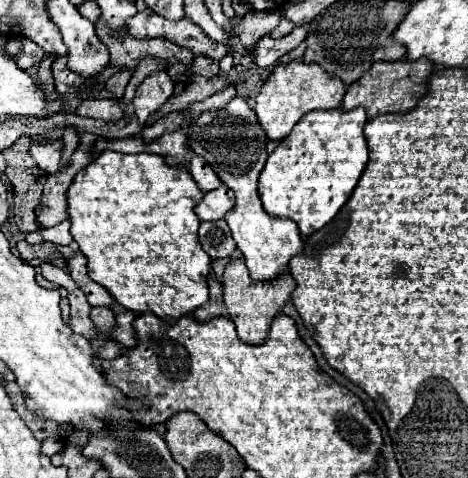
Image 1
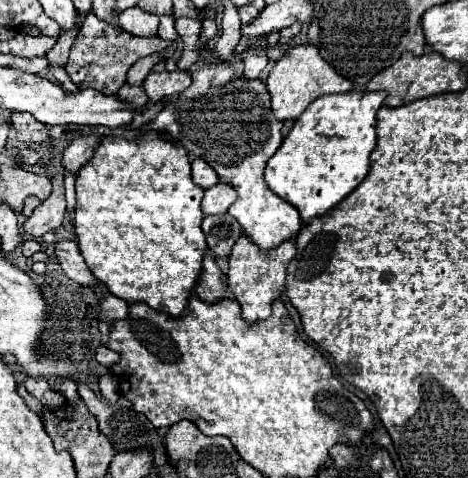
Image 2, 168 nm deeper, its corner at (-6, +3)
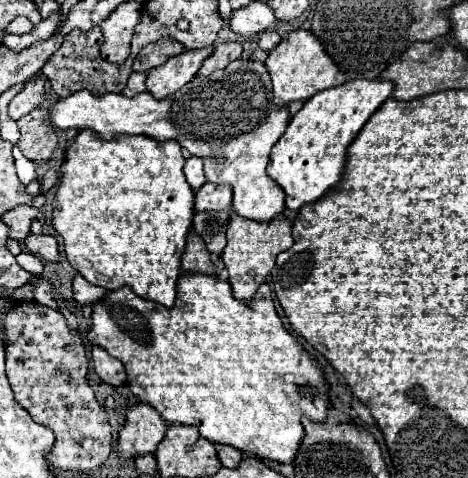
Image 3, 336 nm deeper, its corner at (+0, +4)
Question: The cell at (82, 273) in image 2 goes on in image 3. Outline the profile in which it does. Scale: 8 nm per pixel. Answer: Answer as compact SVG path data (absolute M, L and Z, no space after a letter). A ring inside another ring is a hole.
M28 233L22 239L26 251L44 257L46 261L56 261L58 259L58 241L52 235L32 235Z

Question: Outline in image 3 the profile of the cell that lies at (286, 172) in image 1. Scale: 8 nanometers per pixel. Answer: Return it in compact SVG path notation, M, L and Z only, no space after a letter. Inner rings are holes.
M352 79L344 85L318 91L290 119L286 133L278 139L270 153L268 175L286 193L286 207L298 211L306 203L324 197L342 177L346 165L346 149L370 115L392 95L392 81Z

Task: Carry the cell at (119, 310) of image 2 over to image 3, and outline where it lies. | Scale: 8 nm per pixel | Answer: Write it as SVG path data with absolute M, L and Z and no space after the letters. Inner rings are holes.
M76 275L74 281L72 281L72 289L74 289L74 299L78 303L86 303L86 305L92 305L96 303L98 299L102 299L106 295L106 289L98 287L98 285L92 285L88 283L82 275Z

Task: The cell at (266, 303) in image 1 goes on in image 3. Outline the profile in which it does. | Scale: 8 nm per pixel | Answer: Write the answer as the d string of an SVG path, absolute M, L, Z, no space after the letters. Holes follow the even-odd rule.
M230 211L230 225L226 231L228 245L222 253L222 259L226 263L226 269L230 273L230 285L234 291L234 297L240 301L250 301L252 295L256 293L258 285L262 285L268 277L268 273L274 267L276 255L290 249L294 239L292 239L292 221L284 215L276 215L274 221L260 223L252 221L246 217L240 217L238 213Z

